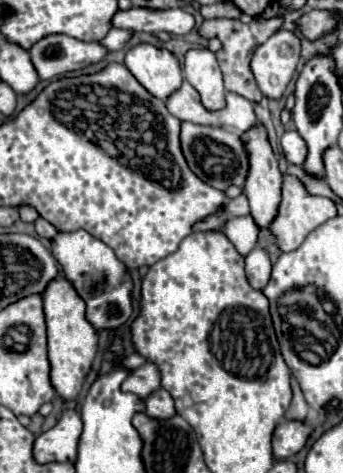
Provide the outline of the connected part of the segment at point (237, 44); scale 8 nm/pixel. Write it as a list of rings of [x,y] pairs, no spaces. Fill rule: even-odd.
[[[221,18],[221,20],[205,20],[203,26],[201,26],[201,36],[205,38],[211,38],[211,36],[217,36],[221,40],[221,50],[217,50],[217,62],[219,62],[219,68],[223,72],[223,78],[225,78],[225,90],[229,92],[235,92],[235,94],[241,94],[245,96],[249,102],[259,102],[263,96],[257,88],[257,82],[253,78],[253,72],[249,68],[249,62],[251,62],[251,56],[253,56],[253,50],[265,42],[271,34],[275,34],[281,26],[281,18],[271,18],[271,20],[265,20],[265,18],[259,18],[259,20],[253,20],[251,24],[243,24],[239,20],[227,20],[227,18]]]

